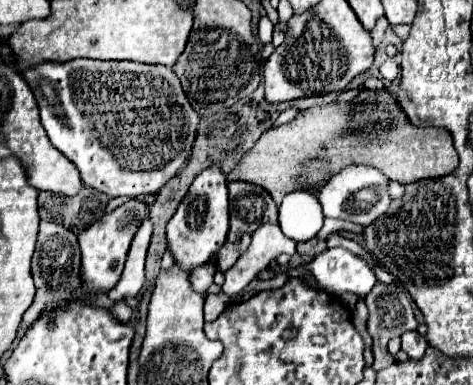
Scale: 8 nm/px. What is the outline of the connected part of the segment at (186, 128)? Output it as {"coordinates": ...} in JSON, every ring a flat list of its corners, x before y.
{"coordinates":[[72,59,66,63,42,61,18,71,34,91,48,139,78,167,86,187,108,197,154,195,186,165,200,117,192,109,172,69,134,61]]}

